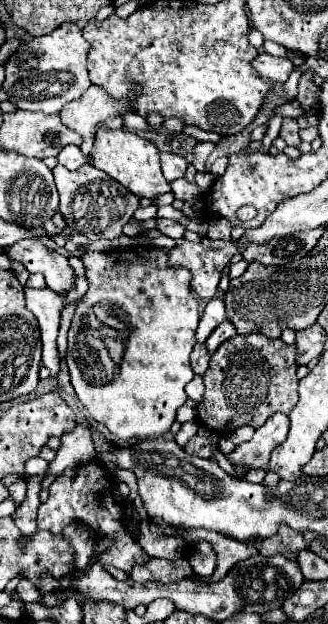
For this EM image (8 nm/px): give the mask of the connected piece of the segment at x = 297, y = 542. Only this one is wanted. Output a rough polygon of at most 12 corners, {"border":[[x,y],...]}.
{"border":[[280,527],[258,543],[260,555],[296,559],[302,533]]}

